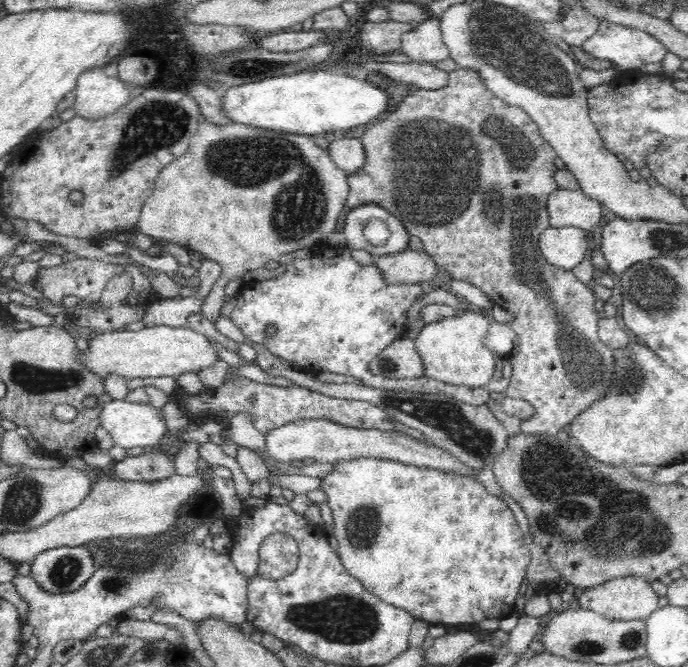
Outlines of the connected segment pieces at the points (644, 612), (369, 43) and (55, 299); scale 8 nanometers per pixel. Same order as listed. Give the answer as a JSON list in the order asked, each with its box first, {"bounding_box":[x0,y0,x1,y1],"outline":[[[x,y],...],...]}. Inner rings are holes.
[{"bounding_box":[577,576,660,620],"outline":[[[625,576],[613,578],[603,585],[583,589],[577,592],[579,605],[584,610],[591,610],[610,620],[644,620],[660,608],[658,599],[660,596],[652,589],[650,583],[639,576]]]},{"bounding_box":[358,20,412,54],"outline":[[[390,20],[376,24],[367,22],[360,26],[358,39],[360,46],[373,54],[401,52],[401,38],[405,32],[412,30],[411,23],[400,23]]]},{"bounding_box":[36,258,124,306],"outline":[[[79,258],[49,268],[40,267],[36,280],[42,286],[44,296],[50,299],[53,304],[62,306],[64,296],[78,296],[81,300],[94,304],[101,297],[102,291],[111,278],[122,273],[124,269],[120,265],[113,265],[104,261]]]}]

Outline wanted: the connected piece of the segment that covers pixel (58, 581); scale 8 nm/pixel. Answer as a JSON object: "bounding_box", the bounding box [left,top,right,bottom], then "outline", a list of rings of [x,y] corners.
{"bounding_box":[29,545,96,594],"outline":[[[81,545],[45,550],[30,565],[29,576],[50,594],[78,590],[96,570],[92,556]]]}

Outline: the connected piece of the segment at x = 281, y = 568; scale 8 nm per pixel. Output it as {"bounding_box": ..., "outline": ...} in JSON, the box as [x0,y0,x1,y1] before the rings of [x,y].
{"bounding_box":[256,532,299,579],"outline":[[[275,532],[265,538],[265,546],[256,573],[267,579],[284,578],[299,564],[299,546],[286,533]]]}

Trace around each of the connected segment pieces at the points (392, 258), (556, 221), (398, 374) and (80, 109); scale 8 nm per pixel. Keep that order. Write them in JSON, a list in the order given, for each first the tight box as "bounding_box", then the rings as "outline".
[{"bounding_box":[374,248,438,284],"outline":[[[406,248],[396,254],[384,254],[374,258],[375,267],[388,284],[412,284],[430,282],[438,272],[438,266],[427,252]]]},{"bounding_box":[548,188,602,233],"outline":[[[558,188],[548,196],[549,224],[553,228],[577,227],[584,232],[596,233],[602,216],[602,204],[586,196],[582,190]]]},{"bounding_box":[369,336,424,383],"outline":[[[407,336],[394,340],[388,348],[379,353],[375,360],[371,362],[369,369],[376,375],[392,378],[394,382],[400,383],[413,381],[420,376],[424,376],[420,355],[417,353],[414,341]]]},{"bounding_box":[75,66,136,120],"outline":[[[102,66],[80,76],[75,90],[75,114],[88,120],[104,118],[128,104],[136,85],[106,76]]]}]

